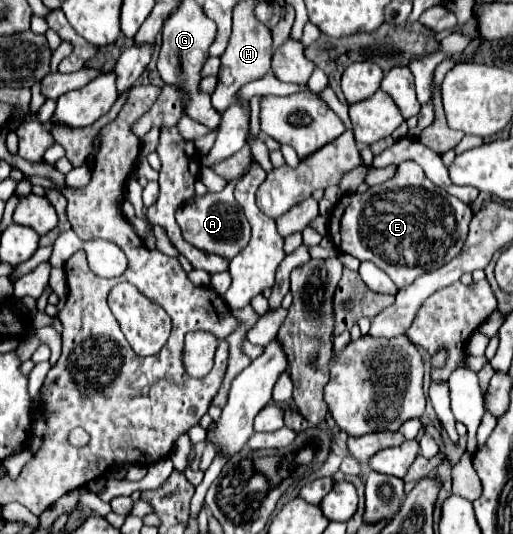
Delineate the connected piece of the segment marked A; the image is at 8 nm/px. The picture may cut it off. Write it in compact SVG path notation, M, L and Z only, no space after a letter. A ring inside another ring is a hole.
M247 173L229 182L221 192L207 192L205 196L193 196L176 212L176 220L179 224L183 237L190 244L205 252L221 254L225 258L233 258L241 248L247 246L251 228L247 218L243 216L241 206L233 198L233 188Z

